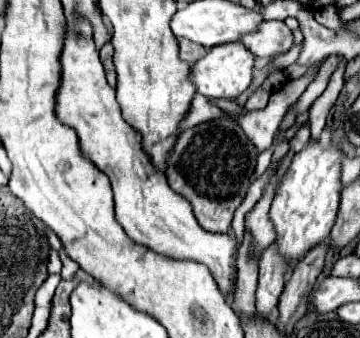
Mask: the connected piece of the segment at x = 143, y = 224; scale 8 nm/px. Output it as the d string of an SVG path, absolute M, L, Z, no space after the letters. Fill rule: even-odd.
M82 17L74 27L66 27L64 47L60 53L60 87L56 93L56 117L72 127L80 139L80 147L90 161L108 175L114 191L116 219L126 235L136 243L174 259L190 259L210 269L222 293L230 297L234 289L236 267L232 255L236 251L234 235L216 235L204 231L194 219L190 203L174 193L166 177L156 171L142 151L140 135L124 121L122 109L116 101L116 91L108 85L98 49L92 41L92 25Z

